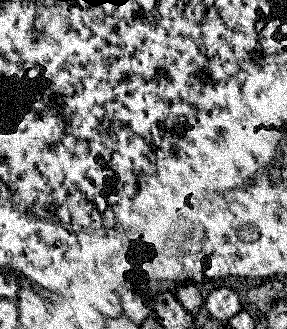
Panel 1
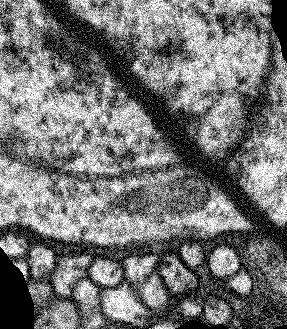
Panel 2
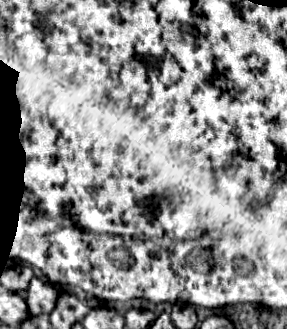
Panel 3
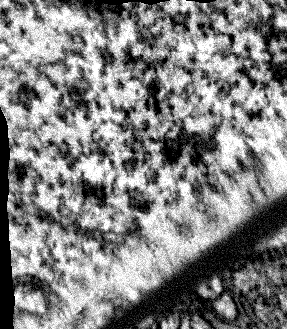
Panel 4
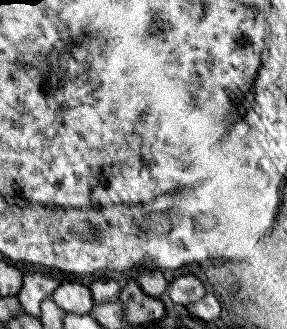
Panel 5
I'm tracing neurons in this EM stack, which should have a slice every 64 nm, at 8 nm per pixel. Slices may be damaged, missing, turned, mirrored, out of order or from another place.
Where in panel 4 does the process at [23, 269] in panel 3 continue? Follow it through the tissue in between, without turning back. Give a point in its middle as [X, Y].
[25, 298]

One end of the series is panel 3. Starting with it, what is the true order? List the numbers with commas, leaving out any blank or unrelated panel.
3, 5, 2, 1, 4

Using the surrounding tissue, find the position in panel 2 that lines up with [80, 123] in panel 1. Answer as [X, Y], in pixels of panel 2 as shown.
[92, 69]

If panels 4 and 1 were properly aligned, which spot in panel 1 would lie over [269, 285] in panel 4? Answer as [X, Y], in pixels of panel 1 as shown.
[284, 300]

